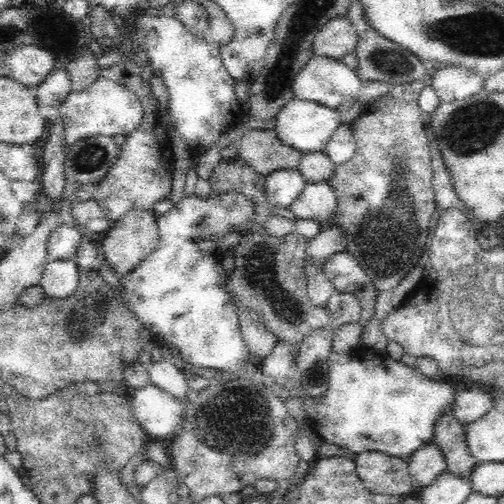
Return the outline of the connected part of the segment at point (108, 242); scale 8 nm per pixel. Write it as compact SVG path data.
M136 208L130 210L120 220L112 223L106 232L106 237L100 243L100 249L104 257L104 263L112 268L120 279L134 271L148 256L153 253L159 243L157 231L157 217L153 208L144 210Z

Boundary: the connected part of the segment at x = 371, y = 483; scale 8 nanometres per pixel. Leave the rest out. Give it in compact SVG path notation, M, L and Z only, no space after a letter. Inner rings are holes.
M366 451L353 456L353 461L358 478L370 492L401 497L416 493L406 458Z

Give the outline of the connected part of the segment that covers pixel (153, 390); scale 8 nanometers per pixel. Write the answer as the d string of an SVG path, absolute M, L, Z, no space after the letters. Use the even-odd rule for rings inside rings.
M155 384L129 392L135 419L151 439L173 436L183 418L183 404Z

